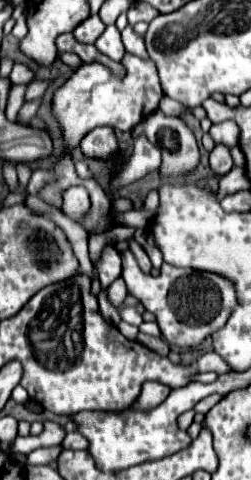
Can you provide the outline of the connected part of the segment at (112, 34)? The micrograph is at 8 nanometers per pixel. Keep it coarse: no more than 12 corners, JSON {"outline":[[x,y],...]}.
{"outline":[[115,25],[95,41],[95,47],[109,59],[121,61],[125,47]]}

